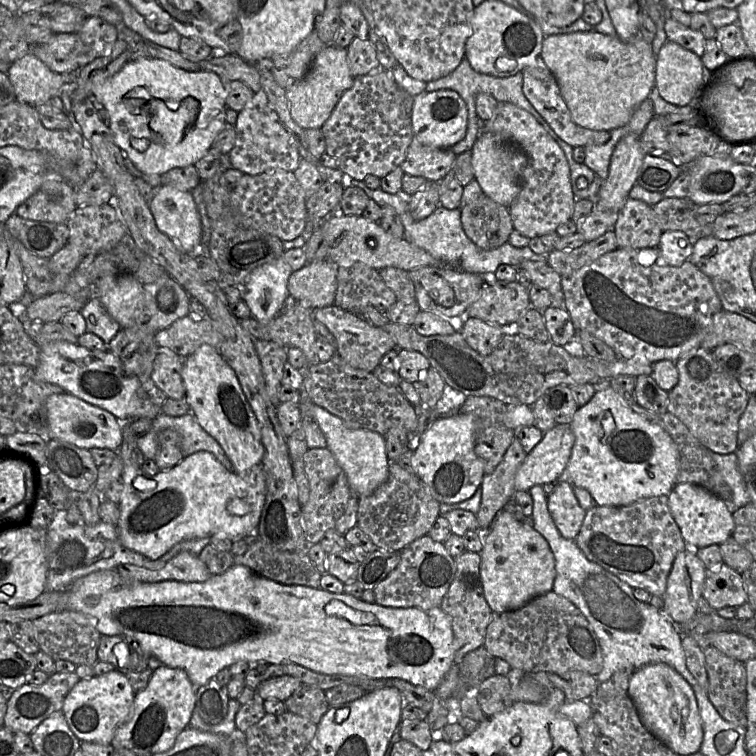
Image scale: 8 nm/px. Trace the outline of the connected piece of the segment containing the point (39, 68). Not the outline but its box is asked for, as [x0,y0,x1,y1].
[7,52,76,107]

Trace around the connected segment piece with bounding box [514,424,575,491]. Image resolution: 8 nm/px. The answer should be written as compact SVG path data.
M556 424L527 454L518 468L515 491L529 491L534 485L555 483L564 478L575 437L567 424Z

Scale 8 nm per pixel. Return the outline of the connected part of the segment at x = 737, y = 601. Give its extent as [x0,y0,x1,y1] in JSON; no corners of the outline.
[702,562,747,611]

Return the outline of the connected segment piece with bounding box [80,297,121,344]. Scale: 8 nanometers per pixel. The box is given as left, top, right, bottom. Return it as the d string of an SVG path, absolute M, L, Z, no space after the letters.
M92 297L80 310L86 321L86 331L99 336L106 344L121 329L119 323L107 312L98 297Z

